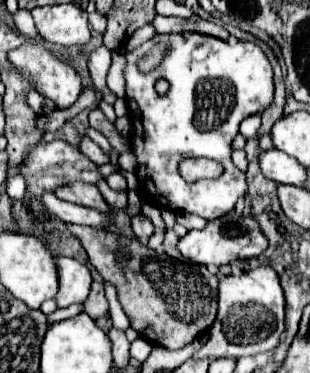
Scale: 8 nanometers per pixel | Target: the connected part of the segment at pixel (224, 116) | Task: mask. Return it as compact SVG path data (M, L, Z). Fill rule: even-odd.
M194 32L156 34L152 40L126 54L124 78L130 116L134 116L136 138L132 142L132 152L138 162L136 176L140 184L146 186L146 180L150 180L156 202L160 204L162 196L166 208L172 212L192 212L206 220L216 220L234 210L238 198L246 196L248 186L246 174L240 172L230 160L230 144L238 134L240 122L246 116L266 110L274 98L272 66L262 48L246 40L220 40ZM158 42L168 46L162 64L150 72L142 72L138 62ZM156 78L170 80L168 94L160 96L154 90ZM136 116L140 118L142 130ZM182 158L210 158L220 162L224 172L214 180L188 184L178 174L178 162Z

